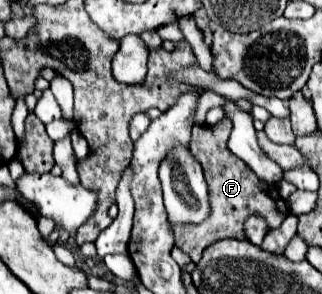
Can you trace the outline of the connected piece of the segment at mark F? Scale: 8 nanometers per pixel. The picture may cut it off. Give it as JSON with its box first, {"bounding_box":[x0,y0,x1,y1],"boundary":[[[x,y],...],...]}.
{"bounding_box":[171,119,289,267],"boundary":[[[223,119],[213,127],[207,125],[195,125],[193,127],[193,137],[189,143],[189,149],[195,153],[195,159],[201,163],[203,171],[205,171],[205,179],[209,185],[209,217],[201,223],[201,225],[179,225],[171,223],[171,231],[175,235],[175,249],[171,251],[173,259],[183,267],[187,263],[197,263],[201,259],[201,253],[207,245],[219,241],[219,239],[227,239],[227,237],[235,237],[235,239],[245,239],[243,233],[243,221],[245,217],[259,213],[271,229],[279,227],[281,221],[289,215],[289,207],[287,203],[279,197],[277,187],[275,185],[261,185],[261,181],[257,181],[257,177],[253,177],[253,171],[239,159],[235,157],[229,147],[227,147],[227,139],[231,133],[231,121]]]}

